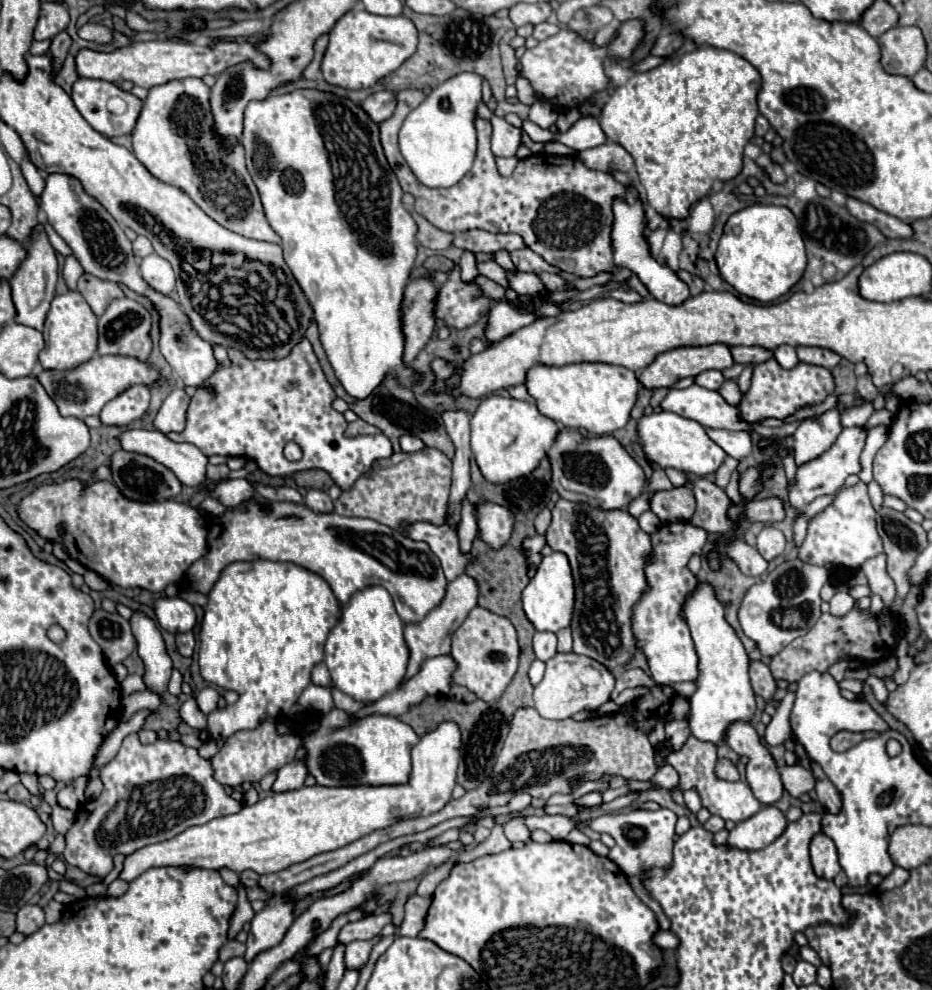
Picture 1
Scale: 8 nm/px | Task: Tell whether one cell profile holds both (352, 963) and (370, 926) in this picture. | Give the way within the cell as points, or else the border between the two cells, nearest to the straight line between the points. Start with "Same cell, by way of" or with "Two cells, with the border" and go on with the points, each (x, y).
Two cells, with the border (345, 946), (356, 940), (368, 941), (373, 940), (377, 937)

